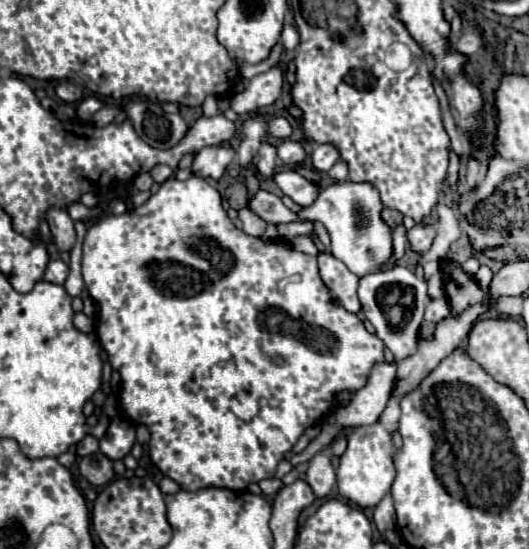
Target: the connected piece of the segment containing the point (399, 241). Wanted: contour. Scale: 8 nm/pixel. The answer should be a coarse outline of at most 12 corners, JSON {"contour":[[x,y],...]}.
{"contour":[[399,225],[393,232],[393,253],[384,272],[404,255],[407,246],[405,228]]}

